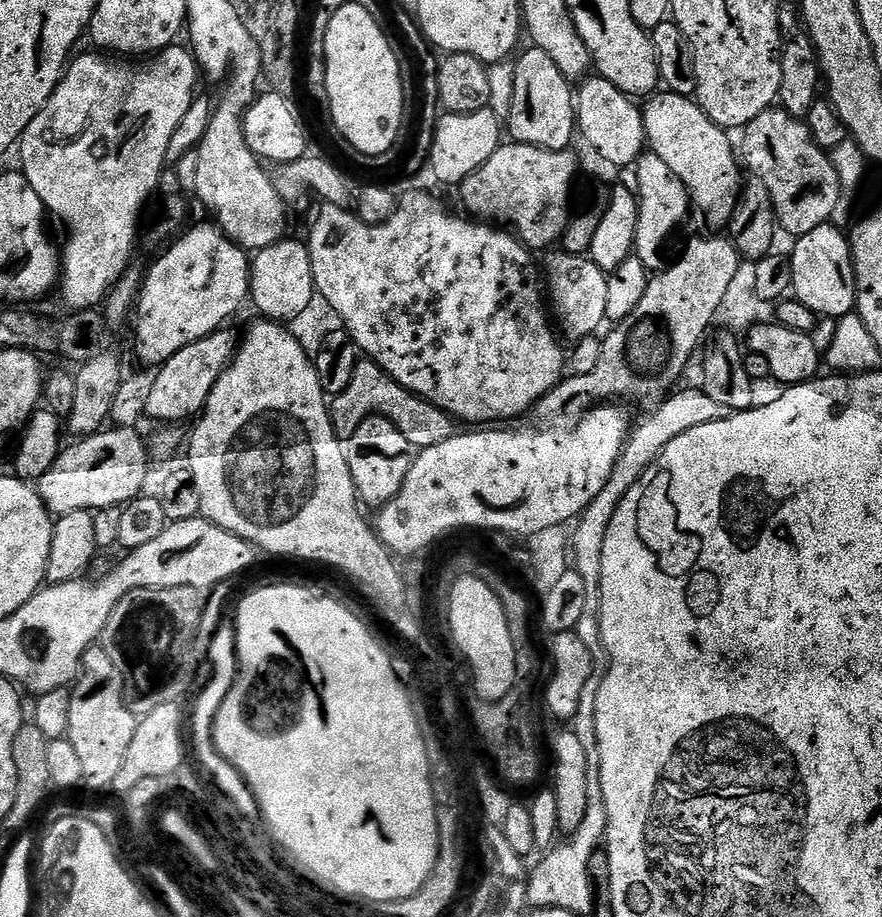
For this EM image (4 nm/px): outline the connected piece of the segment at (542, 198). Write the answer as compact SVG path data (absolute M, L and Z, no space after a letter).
M504 142L494 150L494 154L490 154L490 158L473 176L460 181L458 191L460 191L460 200L464 203L465 213L484 222L495 222L497 225L507 226L521 244L531 251L538 252L550 247L555 240L557 243L563 237L570 219L570 205L574 200L572 179L575 176L576 156L572 150L555 152L533 144Z

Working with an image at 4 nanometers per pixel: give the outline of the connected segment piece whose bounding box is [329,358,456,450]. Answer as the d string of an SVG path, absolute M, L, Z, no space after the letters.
M367 358L357 361L348 388L331 399L329 412L336 436L341 441L348 440L359 424L366 417L373 415L384 416L393 422L408 442L420 450L448 441L456 432L455 419L448 412L415 395L412 391L406 390L404 386L390 378L381 367Z

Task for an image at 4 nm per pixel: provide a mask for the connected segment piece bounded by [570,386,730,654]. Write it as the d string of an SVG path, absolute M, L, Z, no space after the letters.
M702 387L684 388L673 391L663 404L655 410L649 411L644 421L637 423L628 434L628 441L624 443L622 454L606 482L602 486L602 494L590 502L590 506L575 521L576 534L570 538L570 556L574 561L574 570L586 582L586 610L575 626L575 633L582 642L586 642L586 650L594 654L603 651L604 643L600 637L600 579L602 578L602 542L606 542L606 530L610 518L614 518L614 510L618 510L620 499L632 489L634 482L642 478L645 470L686 430L694 426L702 426L706 422L728 419L730 412L726 406L714 402Z

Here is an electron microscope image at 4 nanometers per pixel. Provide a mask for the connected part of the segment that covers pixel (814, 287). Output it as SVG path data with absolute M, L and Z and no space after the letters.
M829 222L799 237L790 251L794 278L792 292L817 317L847 316L856 306L856 264L852 261L849 237L835 224Z

